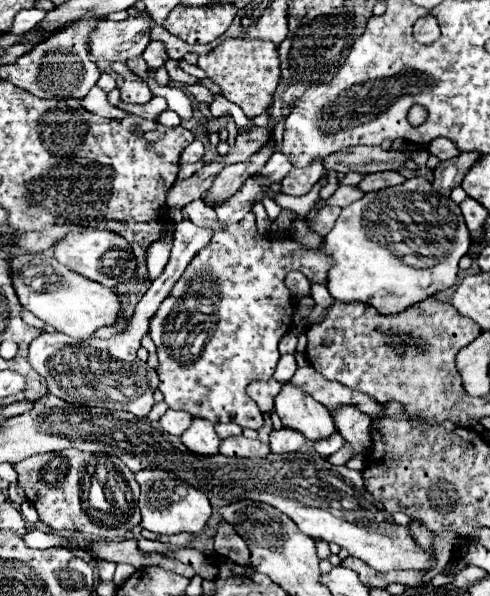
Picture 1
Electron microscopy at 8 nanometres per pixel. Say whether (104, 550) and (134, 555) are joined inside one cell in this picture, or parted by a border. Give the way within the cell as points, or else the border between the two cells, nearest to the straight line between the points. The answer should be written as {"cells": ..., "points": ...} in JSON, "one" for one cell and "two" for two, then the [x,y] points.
{"cells":"one","points":[[119,556]]}

